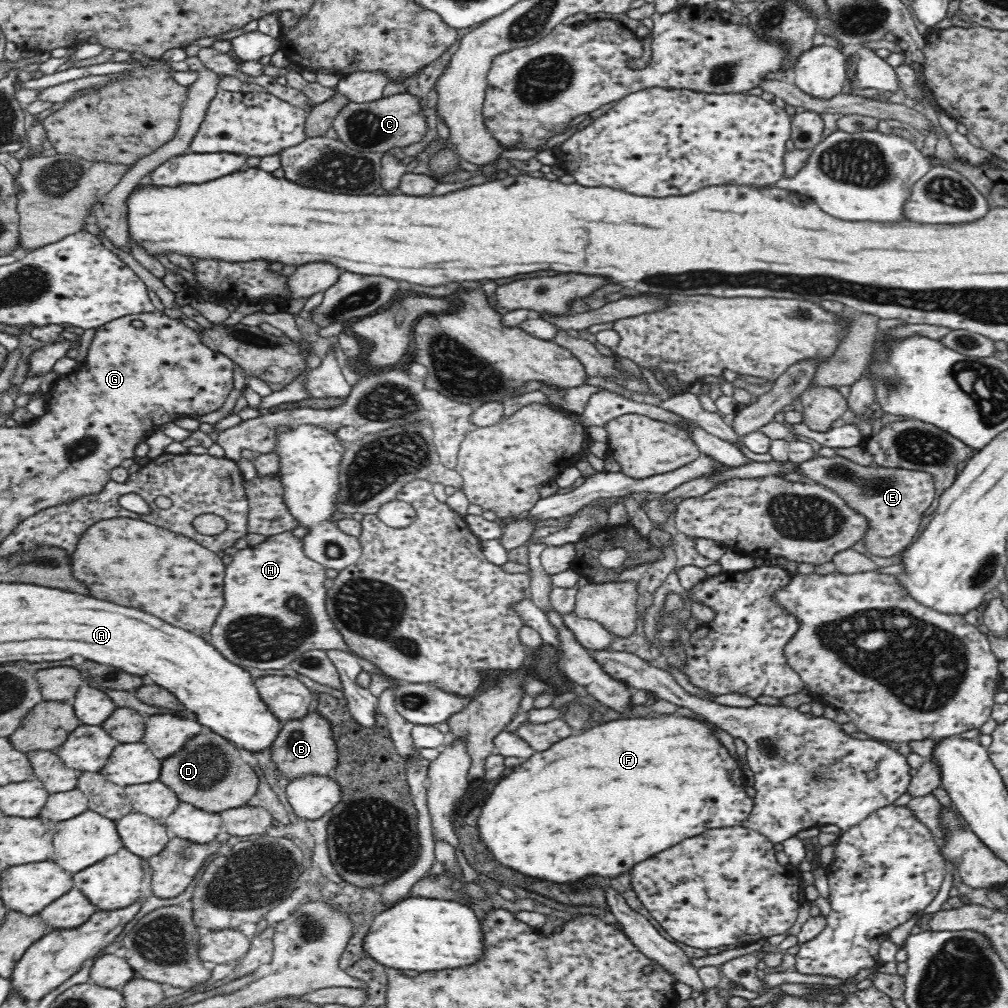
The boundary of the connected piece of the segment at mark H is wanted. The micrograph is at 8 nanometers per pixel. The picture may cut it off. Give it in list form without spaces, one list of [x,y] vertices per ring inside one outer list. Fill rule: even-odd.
[[[291,531],[273,534],[257,546],[238,550],[224,570],[224,606],[220,608],[210,640],[230,662],[260,670],[280,670],[307,650],[346,650],[340,631],[332,625],[325,609],[326,567],[306,557],[303,543]]]

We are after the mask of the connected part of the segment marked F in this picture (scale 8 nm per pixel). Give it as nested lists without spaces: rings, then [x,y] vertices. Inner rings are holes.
[[[666,714],[666,716],[660,716],[660,718],[630,718],[630,720],[612,720],[612,722],[606,722],[606,720],[605,720],[605,721],[603,721],[603,722],[604,722],[604,724],[600,724],[600,726],[596,726],[596,723],[593,723],[593,724],[591,724],[591,725],[589,725],[589,726],[588,726],[588,727],[587,727],[587,728],[585,728],[585,729],[584,729],[584,730],[586,730],[586,732],[584,732],[584,730],[582,730],[582,731],[580,731],[580,732],[576,732],[576,733],[574,733],[574,734],[573,734],[573,735],[572,735],[572,736],[569,736],[569,737],[568,737],[568,738],[563,738],[563,739],[562,739],[562,740],[559,740],[559,741],[558,741],[558,742],[556,742],[556,744],[553,744],[553,745],[552,745],[552,746],[551,746],[551,747],[550,747],[550,748],[548,748],[548,750],[543,750],[543,751],[542,751],[542,752],[535,752],[535,753],[534,753],[534,754],[533,754],[533,755],[532,755],[532,756],[531,756],[531,757],[530,757],[530,758],[527,758],[527,759],[526,759],[526,762],[524,762],[524,763],[522,763],[522,764],[521,764],[521,765],[519,765],[519,766],[517,766],[517,767],[515,767],[515,768],[514,768],[514,769],[512,769],[512,770],[511,770],[511,771],[508,771],[508,773],[507,773],[507,772],[506,772],[506,776],[505,776],[505,777],[504,777],[504,778],[502,778],[502,779],[500,779],[500,780],[499,780],[499,781],[498,781],[498,782],[497,782],[497,783],[496,783],[496,784],[495,784],[495,785],[494,785],[494,786],[493,786],[493,789],[492,789],[492,790],[491,790],[491,793],[490,793],[490,794],[489,794],[489,797],[488,797],[488,798],[487,798],[487,799],[486,799],[486,802],[485,802],[485,803],[484,803],[484,804],[482,804],[482,809],[481,809],[481,814],[480,814],[480,817],[479,817],[479,818],[478,818],[478,821],[477,821],[477,827],[478,827],[478,830],[479,830],[479,835],[480,835],[480,836],[481,836],[481,841],[482,841],[482,842],[484,842],[484,844],[485,844],[485,846],[487,846],[487,847],[488,847],[488,848],[489,848],[489,852],[491,852],[491,853],[492,853],[492,854],[493,854],[493,856],[495,856],[495,857],[496,857],[496,858],[497,858],[497,861],[498,861],[498,862],[501,862],[501,863],[502,863],[502,864],[505,864],[505,865],[506,865],[506,866],[509,866],[509,867],[510,867],[510,868],[513,868],[513,869],[514,869],[514,870],[516,870],[516,871],[518,871],[518,872],[522,872],[522,874],[526,874],[526,876],[532,876],[532,877],[534,877],[534,878],[544,878],[544,880],[548,880],[548,882],[552,882],[552,883],[556,883],[556,882],[560,882],[560,884],[566,884],[566,882],[576,882],[576,880],[582,880],[582,878],[590,878],[590,876],[596,876],[596,874],[598,874],[598,876],[610,876],[610,878],[614,878],[614,876],[618,876],[618,874],[620,874],[620,872],[626,872],[626,873],[628,873],[628,872],[630,872],[630,870],[632,870],[632,866],[634,866],[634,864],[638,864],[638,862],[642,862],[642,860],[646,860],[646,858],[650,858],[650,857],[652,857],[652,856],[654,856],[654,854],[656,854],[656,852],[660,852],[660,850],[664,850],[664,849],[666,849],[666,848],[668,848],[668,847],[670,847],[670,846],[674,846],[674,845],[675,845],[675,844],[678,844],[678,842],[680,842],[680,840],[684,840],[684,838],[692,838],[692,836],[696,836],[696,834],[702,834],[702,832],[706,832],[706,830],[708,830],[708,829],[712,829],[712,828],[724,828],[724,826],[738,826],[738,825],[739,825],[739,824],[740,824],[740,822],[742,822],[742,820],[746,820],[746,819],[747,819],[747,818],[748,818],[748,816],[750,816],[750,812],[752,812],[752,806],[753,806],[753,804],[754,804],[754,801],[753,801],[753,800],[752,800],[752,799],[750,799],[750,797],[748,797],[748,795],[746,795],[746,790],[745,790],[745,789],[744,789],[744,788],[745,788],[745,786],[744,786],[744,782],[742,782],[742,776],[743,776],[743,773],[742,773],[742,771],[741,771],[741,767],[740,767],[740,765],[739,765],[739,764],[738,764],[738,762],[737,762],[737,761],[736,761],[736,758],[734,758],[734,757],[732,757],[732,755],[730,755],[730,752],[729,752],[729,751],[728,751],[728,750],[726,750],[726,748],[724,748],[724,746],[722,746],[722,742],[720,742],[720,739],[719,739],[719,738],[718,738],[718,737],[717,737],[717,736],[716,736],[716,733],[715,733],[715,730],[716,730],[716,729],[717,729],[717,726],[716,726],[716,728],[714,728],[714,732],[712,732],[712,728],[710,728],[710,726],[715,726],[715,724],[711,724],[711,722],[708,722],[708,721],[707,721],[707,720],[702,720],[702,718],[694,718],[694,720],[692,720],[692,718],[680,718],[680,716],[674,716],[674,714]]]

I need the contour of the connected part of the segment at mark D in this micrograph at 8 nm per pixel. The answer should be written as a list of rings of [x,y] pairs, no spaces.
[[[212,731],[200,732],[200,734],[192,736],[178,752],[161,759],[158,780],[170,787],[180,801],[200,807],[202,810],[218,813],[221,810],[246,805],[256,790],[261,787],[262,774],[256,769],[252,769],[240,757],[240,749],[228,741]]]

